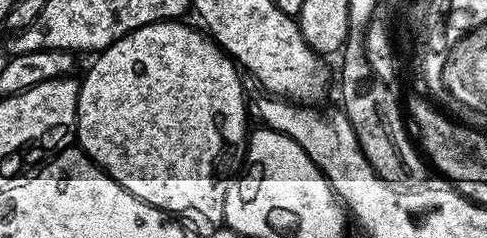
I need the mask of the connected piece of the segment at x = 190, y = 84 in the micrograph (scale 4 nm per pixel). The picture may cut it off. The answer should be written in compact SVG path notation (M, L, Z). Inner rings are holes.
M163 21L160 23L153 23L152 25L144 25L140 29L136 29L132 33L128 33L124 38L117 39L111 47L106 48L105 51L101 52L97 56L98 59L90 67L90 72L86 76L81 76L80 86L78 88L78 125L76 128L76 136L78 135L78 140L76 140L77 146L82 150L87 157L91 159L100 170L104 173L108 173L108 177L112 177L112 181L116 181L124 189L128 189L128 193L132 193L132 197L140 197L140 201L144 201L148 205L153 207L159 207L161 211L167 213L178 213L174 211L199 211L202 215L207 215L210 219L218 219L224 213L224 197L226 196L226 188L228 184L239 174L240 168L244 163L244 156L246 153L246 144L248 142L248 108L246 106L246 96L247 92L242 91L242 81L238 77L240 76L239 68L236 66L233 59L210 38L209 34L203 33L197 26L185 27L185 22L182 21Z

